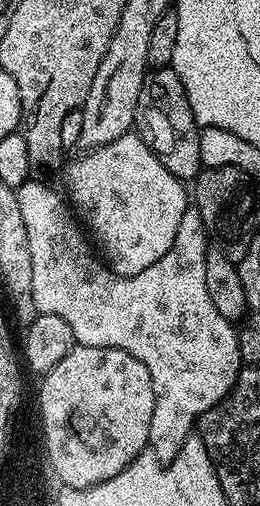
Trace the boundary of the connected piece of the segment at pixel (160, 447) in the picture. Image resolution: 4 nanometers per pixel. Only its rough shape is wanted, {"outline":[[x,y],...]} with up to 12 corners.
{"outline":[[16,188],[32,302],[81,347],[148,366],[148,448],[168,464],[244,366],[187,207],[135,276],[71,205]]}

